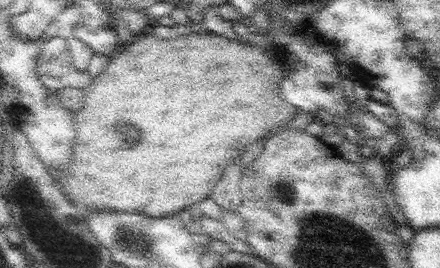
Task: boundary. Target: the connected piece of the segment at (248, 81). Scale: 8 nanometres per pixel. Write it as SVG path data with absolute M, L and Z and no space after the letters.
M146 31L141 40L121 47L119 51L109 57L109 65L99 76L93 78L91 85L85 90L86 99L81 110L72 111L73 120L75 120L74 127L77 132L75 146L73 146L73 160L71 160L69 168L65 170L65 174L63 172L57 174L59 186L63 182L63 190L71 202L81 202L83 206L87 206L87 208L83 208L86 218L91 211L100 211L101 209L126 213L138 212L148 214L150 217L163 218L181 213L191 206L198 207L200 202L212 195L215 185L225 174L230 158L242 155L244 152L241 149L245 149L245 147L250 148L253 144L258 145L260 139L268 137L270 132L276 128L284 128L301 112L281 96L279 84L283 83L283 78L289 71L281 57L280 53L273 56L273 54L265 52L261 46L253 46L252 41L241 44L241 42L229 40L229 38L218 36L215 33L197 34L194 31L185 38L175 36L169 40L162 40L151 31Z

